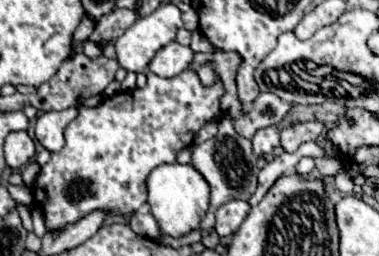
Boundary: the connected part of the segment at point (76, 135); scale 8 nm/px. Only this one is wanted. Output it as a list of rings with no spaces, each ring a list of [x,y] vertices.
[[[184,70],[174,78],[160,78],[154,72],[146,72],[146,78],[148,82],[144,88],[136,88],[132,92],[118,92],[94,108],[78,108],[78,116],[68,124],[64,132],[64,148],[60,152],[54,152],[48,164],[40,168],[34,184],[34,202],[42,208],[48,230],[58,230],[70,222],[76,222],[78,218],[96,208],[122,216],[134,214],[142,204],[148,202],[146,178],[150,170],[166,162],[176,162],[176,154],[194,142],[196,132],[204,124],[222,118],[222,80],[216,78],[212,86],[202,86],[194,70]]]

